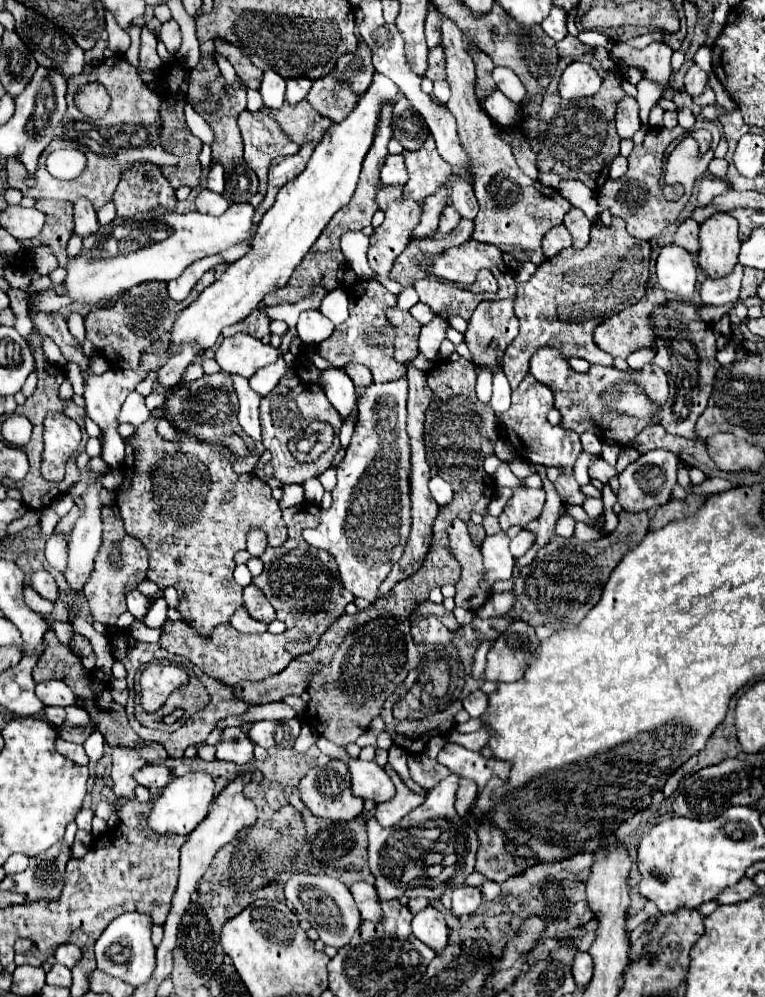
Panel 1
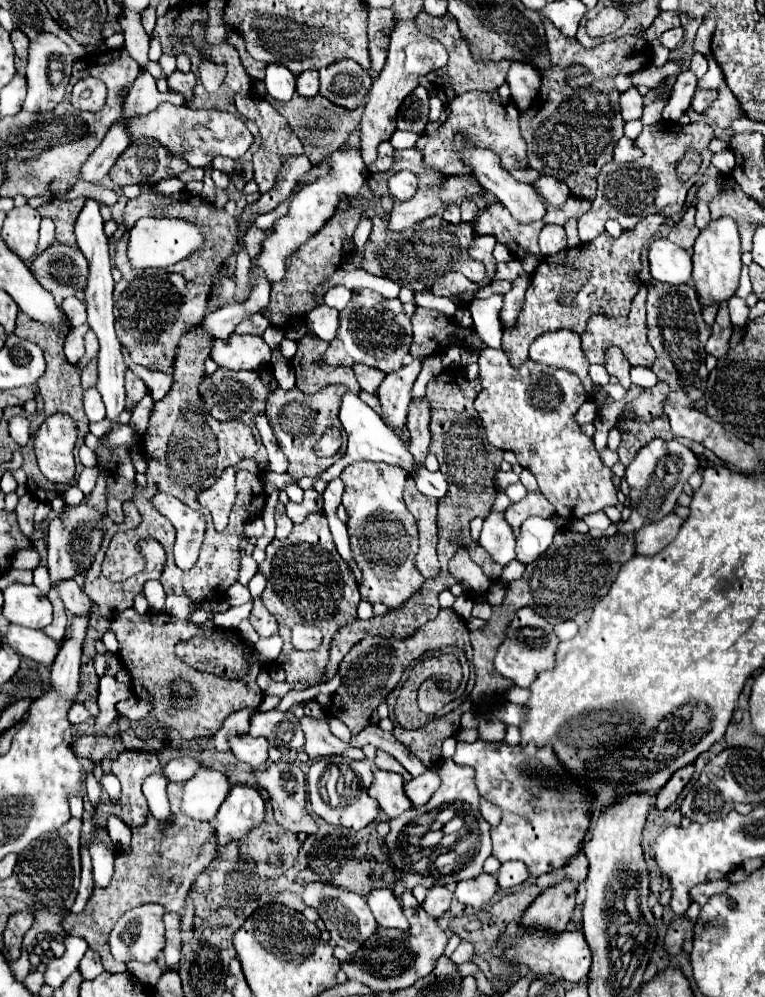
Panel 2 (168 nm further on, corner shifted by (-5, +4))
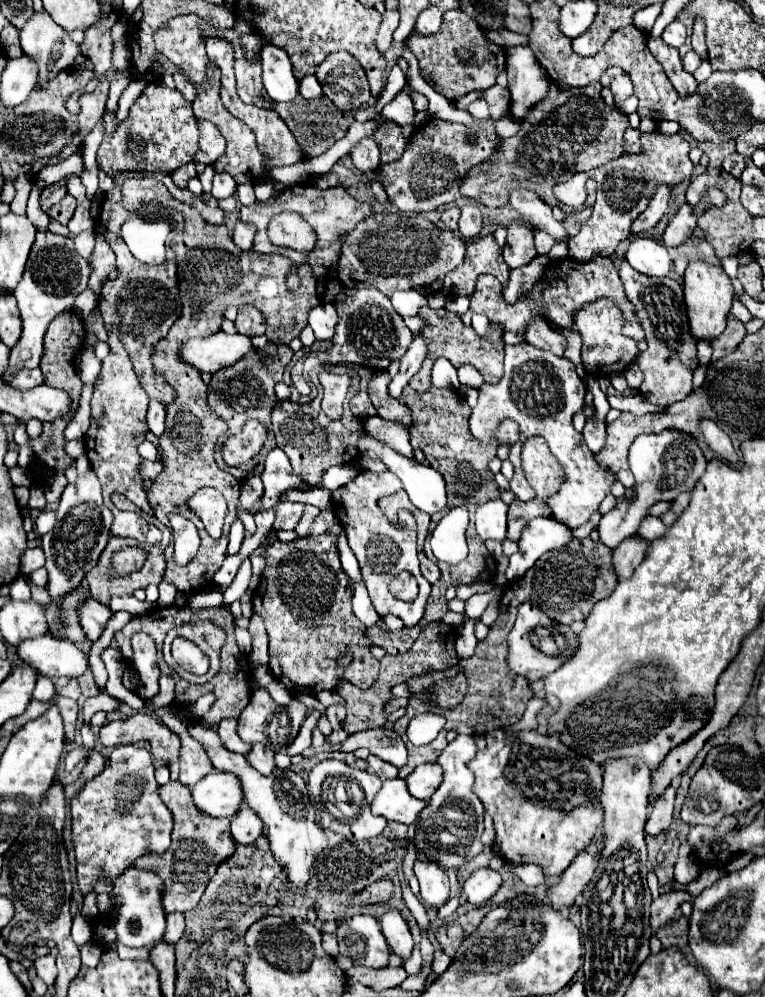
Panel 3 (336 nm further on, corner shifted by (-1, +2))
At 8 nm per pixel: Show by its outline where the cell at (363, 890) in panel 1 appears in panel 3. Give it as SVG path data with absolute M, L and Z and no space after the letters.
M390 908L384 912L382 920L380 920L380 926L382 926L382 934L384 938L388 940L390 948L394 950L394 954L402 960L406 960L412 952L412 936L410 936L410 928L406 924L406 920L402 918L402 914L396 910L396 908Z

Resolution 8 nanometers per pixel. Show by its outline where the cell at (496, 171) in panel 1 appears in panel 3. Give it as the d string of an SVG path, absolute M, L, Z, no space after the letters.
M586 206L584 210L580 210L580 212L576 212L576 214L564 214L562 224L564 224L564 230L568 232L568 236L578 234L578 228L580 228L578 224L580 224L582 220L586 220L590 214L592 214L592 208L590 208L590 206Z

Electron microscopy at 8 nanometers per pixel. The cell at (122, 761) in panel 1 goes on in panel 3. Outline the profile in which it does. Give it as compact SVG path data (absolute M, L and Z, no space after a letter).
M116 746L110 756L110 764L102 774L94 780L86 782L86 786L72 798L72 842L76 850L76 872L82 894L92 890L92 884L98 876L108 876L116 880L120 872L132 866L138 856L158 852L162 854L170 846L172 834L172 812L164 806L158 796L158 784L154 780L154 764L152 756L146 748L136 746Z

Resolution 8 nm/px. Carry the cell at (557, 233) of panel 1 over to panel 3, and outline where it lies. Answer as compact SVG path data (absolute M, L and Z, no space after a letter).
M536 230L536 250L538 250L538 254L540 254L540 256L548 254L552 246L554 246L552 236L548 236L548 234L542 232L542 230Z

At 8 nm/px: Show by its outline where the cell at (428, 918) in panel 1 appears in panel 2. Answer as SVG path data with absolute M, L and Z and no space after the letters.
M436 884L428 890L426 894L426 900L422 902L422 908L426 910L426 914L434 920L438 920L448 908L450 908L450 902L452 902L452 892L442 886L442 884Z

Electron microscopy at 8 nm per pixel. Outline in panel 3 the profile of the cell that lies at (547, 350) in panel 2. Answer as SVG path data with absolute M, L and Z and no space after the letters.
M534 320L532 324L528 324L524 338L534 348L548 350L548 352L552 352L556 356L564 356L566 338L562 334L558 334L556 330L550 330L550 326L546 322L542 322L542 320Z

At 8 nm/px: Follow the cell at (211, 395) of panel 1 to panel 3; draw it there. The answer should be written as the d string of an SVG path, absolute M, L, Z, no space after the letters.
M270 346L264 350L254 350L242 362L216 372L208 384L208 406L228 424L230 434L240 432L240 428L252 418L260 420L266 428L270 426L270 412L276 402L274 386L282 380L282 372L292 360L292 350L288 346L284 346L284 356L278 354L280 346Z

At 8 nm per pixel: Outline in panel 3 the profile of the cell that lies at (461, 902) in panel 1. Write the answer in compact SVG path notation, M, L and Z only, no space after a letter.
M480 868L480 870L472 872L470 878L464 882L462 896L470 904L480 906L480 904L488 902L498 892L500 884L502 884L502 878L498 872L494 872L490 868Z

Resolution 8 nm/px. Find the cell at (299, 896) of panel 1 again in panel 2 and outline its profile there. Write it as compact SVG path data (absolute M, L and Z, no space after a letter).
M314 882L314 884L306 886L302 898L308 906L312 906L320 912L320 918L324 920L324 924L326 924L332 940L336 942L336 946L342 946L350 954L354 954L378 928L378 922L370 914L370 908L368 908L366 900L362 896L354 894L354 892L340 890L340 888L334 888L330 884Z

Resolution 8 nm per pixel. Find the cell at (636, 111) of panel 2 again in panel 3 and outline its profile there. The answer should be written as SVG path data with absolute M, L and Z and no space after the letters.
M628 76L616 78L610 88L612 88L612 94L614 94L614 102L616 102L616 104L624 102L626 98L630 98L630 96L634 94L634 86L632 86L632 82L630 82Z

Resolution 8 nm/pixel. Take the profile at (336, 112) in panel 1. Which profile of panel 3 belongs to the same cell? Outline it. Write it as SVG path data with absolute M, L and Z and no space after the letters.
M332 52L316 70L324 96L328 96L338 110L352 112L368 104L372 94L362 66L348 52Z

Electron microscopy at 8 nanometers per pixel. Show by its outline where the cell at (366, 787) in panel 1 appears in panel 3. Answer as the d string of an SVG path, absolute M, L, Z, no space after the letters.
M402 778L386 780L372 802L372 812L376 816L384 816L386 820L402 822L406 826L414 824L422 808L426 806L424 800L416 800L408 794L406 782Z

